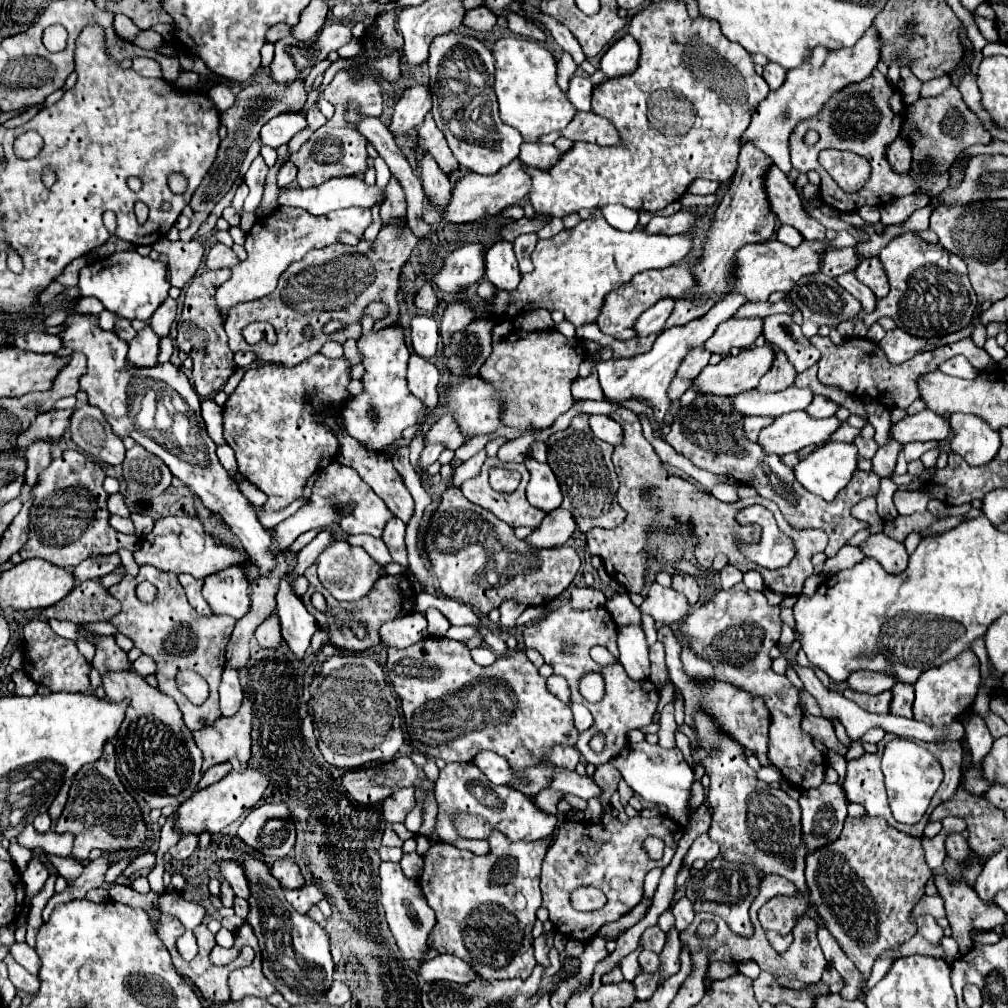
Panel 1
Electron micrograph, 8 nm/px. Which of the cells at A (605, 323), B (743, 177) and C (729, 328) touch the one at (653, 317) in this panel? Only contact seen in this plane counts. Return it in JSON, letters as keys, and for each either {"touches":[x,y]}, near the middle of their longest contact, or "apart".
{"A":{"touches":[647,309]},"B":{"touches":[670,314]},"C":"apart"}

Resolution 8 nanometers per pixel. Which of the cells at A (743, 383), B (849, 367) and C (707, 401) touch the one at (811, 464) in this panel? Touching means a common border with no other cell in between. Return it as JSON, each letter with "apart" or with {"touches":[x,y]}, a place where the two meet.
{"A":"apart","B":"apart","C":{"touches":[815,493]}}

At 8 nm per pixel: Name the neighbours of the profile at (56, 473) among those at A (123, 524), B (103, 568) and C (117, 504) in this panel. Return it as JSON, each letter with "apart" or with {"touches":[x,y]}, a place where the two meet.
{"A":{"touches":[114,527]},"B":{"touches":[92,555]},"C":{"touches":[107,506]}}

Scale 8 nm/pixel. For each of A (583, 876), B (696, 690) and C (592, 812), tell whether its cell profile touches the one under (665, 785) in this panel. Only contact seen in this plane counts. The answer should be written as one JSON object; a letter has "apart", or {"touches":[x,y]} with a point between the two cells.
{"A":{"touches":[674,820]},"B":"apart","C":"apart"}

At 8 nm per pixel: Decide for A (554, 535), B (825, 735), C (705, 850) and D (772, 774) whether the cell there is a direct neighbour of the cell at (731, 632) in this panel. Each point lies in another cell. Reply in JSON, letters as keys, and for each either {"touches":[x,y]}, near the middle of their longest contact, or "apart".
{"A":"apart","B":{"touches":[803,730]},"C":"apart","D":{"touches":[778,769]}}

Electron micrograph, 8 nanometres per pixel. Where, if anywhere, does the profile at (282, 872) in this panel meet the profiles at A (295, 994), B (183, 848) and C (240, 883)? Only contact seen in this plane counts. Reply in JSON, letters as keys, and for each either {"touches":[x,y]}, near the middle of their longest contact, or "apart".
{"A":{"touches":[275,877]},"B":"apart","C":"apart"}

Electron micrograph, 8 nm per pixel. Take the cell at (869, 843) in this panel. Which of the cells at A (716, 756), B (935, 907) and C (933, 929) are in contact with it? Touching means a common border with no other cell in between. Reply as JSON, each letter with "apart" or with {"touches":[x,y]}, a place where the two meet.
{"A":{"touches":[804,875]},"B":{"touches":[915,905]},"C":{"touches":[916,925]}}

